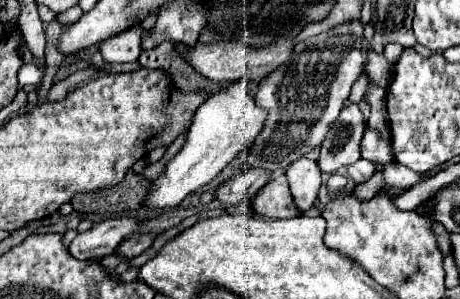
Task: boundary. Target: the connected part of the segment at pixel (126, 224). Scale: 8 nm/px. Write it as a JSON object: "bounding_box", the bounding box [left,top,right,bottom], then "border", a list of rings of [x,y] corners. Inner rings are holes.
{"bounding_box":[68,218,142,260],"border":[[[116,218],[98,222],[88,232],[78,234],[68,246],[68,252],[78,260],[104,258],[116,250],[120,240],[138,230],[140,224],[142,222],[136,218]]]}

